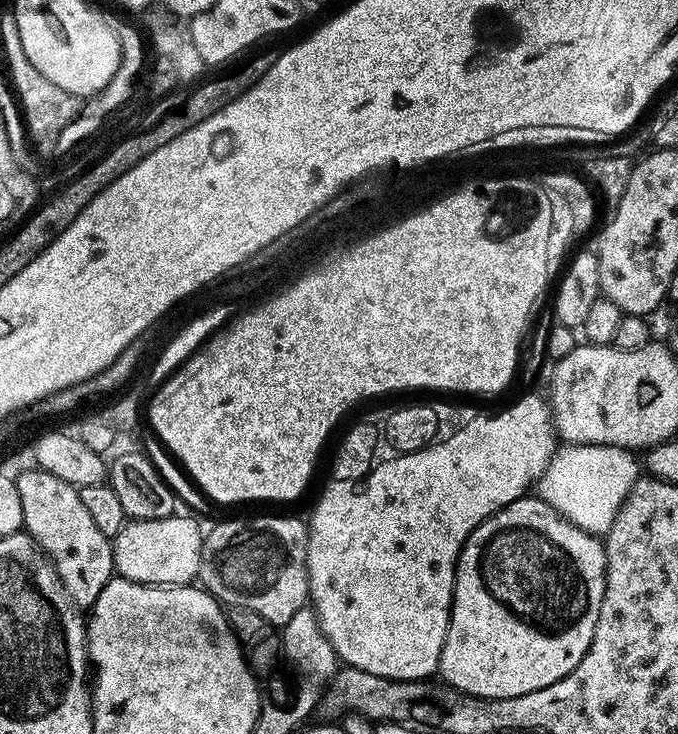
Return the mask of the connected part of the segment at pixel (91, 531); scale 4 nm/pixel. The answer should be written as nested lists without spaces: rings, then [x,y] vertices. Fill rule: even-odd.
[[[25,470],[16,476],[15,482],[22,502],[23,531],[36,541],[56,567],[72,605],[77,610],[91,609],[98,594],[114,579],[112,540],[94,526],[76,486],[41,470]]]

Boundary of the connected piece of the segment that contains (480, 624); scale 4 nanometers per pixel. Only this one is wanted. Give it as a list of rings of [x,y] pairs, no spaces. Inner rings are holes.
[[[525,494],[499,508],[466,538],[456,563],[452,617],[438,669],[443,683],[466,696],[501,700],[566,678],[590,650],[605,586],[606,558],[597,537],[571,524],[536,494]]]

